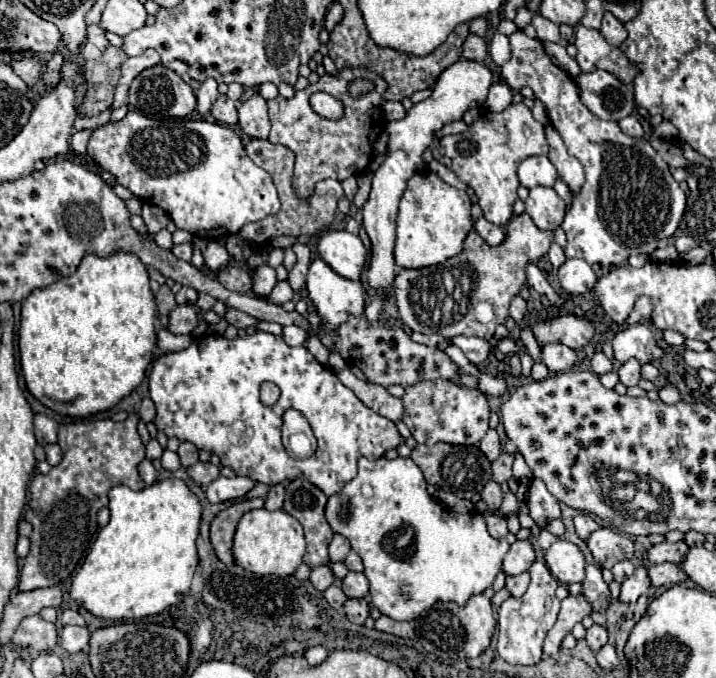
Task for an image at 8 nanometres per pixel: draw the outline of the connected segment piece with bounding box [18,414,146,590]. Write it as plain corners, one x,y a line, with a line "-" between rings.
130,414
124,422
114,420
76,420
72,424
64,424
58,430
58,444
62,448
62,462
54,466
48,474
36,474
30,484
30,502
26,510
26,520
34,526
30,534
30,554
24,560
24,566
20,570
20,584
18,590
34,590
34,588
46,588
56,586
62,580
66,580
74,568
78,566
82,554
90,548
94,542
94,536
98,532
98,520
96,514
102,506
108,504
108,492
114,486
128,486
132,490
142,490
144,482
138,474
138,464
146,458
144,456
144,444
136,432
138,416

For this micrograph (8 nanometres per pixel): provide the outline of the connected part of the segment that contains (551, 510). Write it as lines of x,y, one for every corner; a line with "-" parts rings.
534,478
530,482
530,490
528,490
528,514
532,516
532,520
536,522
538,528
546,528
548,522
560,518
560,506
558,500
546,490
544,482

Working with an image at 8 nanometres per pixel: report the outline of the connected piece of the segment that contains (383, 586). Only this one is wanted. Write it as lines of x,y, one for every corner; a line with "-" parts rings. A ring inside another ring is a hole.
386,456
378,458
378,460
368,460
368,458
358,458
358,474
354,480
346,482
344,488
336,494
332,494
328,498
328,504
326,504
326,520
328,524
332,526
334,532
346,536
352,544
352,550
356,550
364,562
364,574
370,582
370,596
372,596
372,604
384,614
384,616
390,616
394,620
414,620
422,610
434,606
434,602
456,602
458,606
464,606
468,602
468,598
472,594
480,594
484,592
488,586
492,586
494,582
494,576
498,574
498,570
502,568
502,558
506,556
510,544
506,540
496,540
488,534
486,530
486,522
484,522
484,516
478,514
478,512
472,512
472,514
458,514
458,512
452,512
448,508
444,508
442,504
438,504
428,492
426,492
426,480
420,472
420,468
414,464
412,458
394,458
394,460
388,460

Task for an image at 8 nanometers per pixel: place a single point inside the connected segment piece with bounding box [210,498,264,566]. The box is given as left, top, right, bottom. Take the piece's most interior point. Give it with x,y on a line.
222,528

